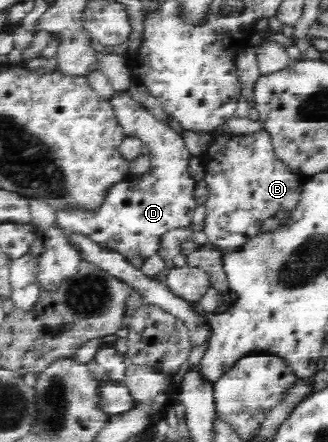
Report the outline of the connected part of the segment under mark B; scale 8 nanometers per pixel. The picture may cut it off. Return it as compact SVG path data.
M262 129L253 135L213 136L203 155L204 179L209 196L205 202L203 232L209 243L223 255L239 252L245 243L260 233L262 224L279 210L297 206L303 180L297 178L285 163L276 157L270 134Z

